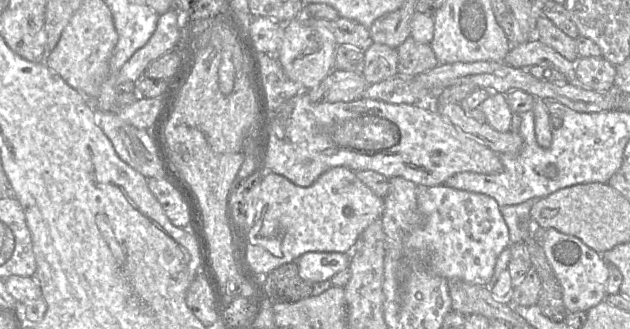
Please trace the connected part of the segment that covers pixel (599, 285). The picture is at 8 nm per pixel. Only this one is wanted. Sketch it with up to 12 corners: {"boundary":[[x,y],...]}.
{"boundary":[[550,228],[542,247],[567,312],[607,297],[609,264]]}

